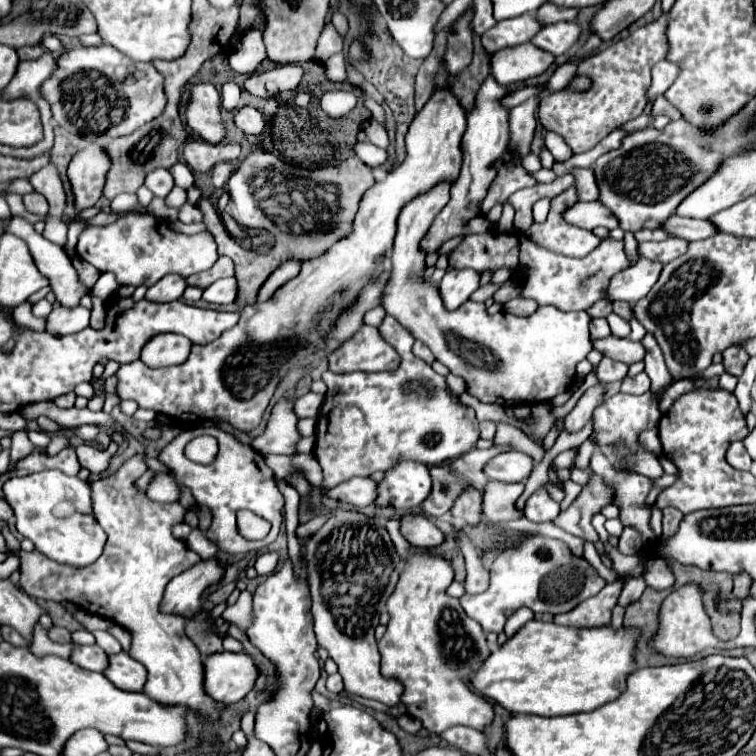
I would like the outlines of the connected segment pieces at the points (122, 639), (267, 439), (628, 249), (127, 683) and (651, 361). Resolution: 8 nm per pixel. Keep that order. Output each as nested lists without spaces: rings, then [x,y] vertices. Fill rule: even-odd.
[[[114,624],[114,626],[110,626],[108,628],[108,632],[122,644],[122,650],[128,650],[130,648],[130,634],[122,628],[122,626],[118,626],[118,624]]]
[[[280,400],[270,416],[268,428],[262,436],[254,438],[250,446],[266,456],[266,454],[294,454],[294,444],[300,438],[296,430],[296,414],[288,400]]]
[[[625,232],[624,238],[624,249],[630,260],[631,265],[634,265],[638,259],[639,254],[637,251],[638,243],[632,232]]]
[[[120,652],[110,656],[110,666],[106,668],[104,676],[120,690],[142,692],[142,686],[146,682],[146,668],[140,662],[132,660],[128,652]]]
[[[650,332],[640,342],[646,348],[646,360],[644,360],[644,364],[646,364],[646,374],[652,380],[652,388],[650,390],[660,394],[662,388],[666,388],[672,382],[672,378],[668,374],[668,368],[664,364],[662,350],[658,348],[658,342],[654,340],[654,336],[650,336]]]

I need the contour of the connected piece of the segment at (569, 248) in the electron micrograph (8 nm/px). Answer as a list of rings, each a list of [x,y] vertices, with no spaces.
[[[574,188],[556,196],[552,200],[548,220],[542,224],[534,223],[525,232],[525,235],[527,234],[534,243],[542,248],[550,248],[552,252],[558,252],[558,254],[564,254],[570,258],[582,258],[582,256],[590,254],[594,248],[598,248],[602,238],[598,238],[590,230],[570,226],[560,218],[562,210],[572,206],[574,202],[576,202]]]

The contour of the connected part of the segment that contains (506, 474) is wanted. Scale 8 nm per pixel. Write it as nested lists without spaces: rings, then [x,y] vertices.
[[[510,450],[510,452],[502,452],[498,456],[494,456],[486,466],[484,466],[484,474],[492,480],[500,480],[500,482],[524,482],[530,472],[532,472],[532,458]]]

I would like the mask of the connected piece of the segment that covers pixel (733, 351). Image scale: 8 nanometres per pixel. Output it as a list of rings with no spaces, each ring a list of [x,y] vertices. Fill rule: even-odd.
[[[730,346],[722,352],[724,356],[724,368],[726,372],[734,374],[734,376],[740,376],[744,372],[744,366],[748,362],[748,352],[742,348],[742,346]]]

